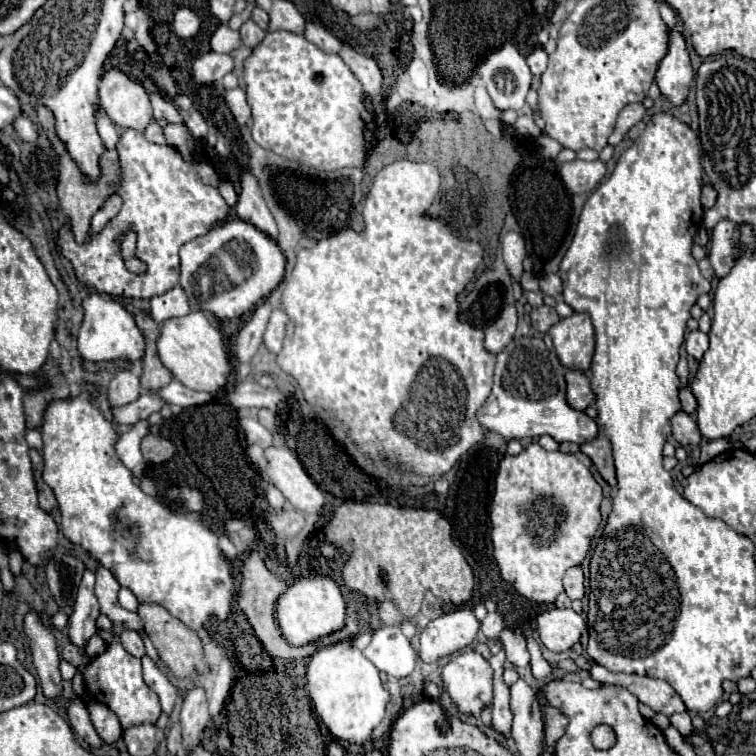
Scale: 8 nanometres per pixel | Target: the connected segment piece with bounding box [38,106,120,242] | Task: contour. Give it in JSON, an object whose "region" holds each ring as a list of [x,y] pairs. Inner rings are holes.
{"region":[[[38,106],[38,122],[40,122],[42,130],[48,134],[54,150],[60,156],[60,168],[58,168],[60,170],[60,176],[58,176],[58,198],[60,198],[60,206],[68,214],[72,232],[76,236],[76,242],[84,242],[86,236],[88,236],[88,230],[90,230],[90,218],[104,204],[104,200],[112,194],[112,190],[118,188],[118,174],[120,174],[120,170],[118,170],[118,154],[116,154],[116,150],[106,148],[102,152],[102,156],[100,156],[100,178],[96,182],[90,182],[90,180],[84,178],[84,174],[78,168],[78,164],[66,152],[66,146],[62,144],[62,140],[56,136],[56,120],[54,120],[54,114],[46,106]]]}

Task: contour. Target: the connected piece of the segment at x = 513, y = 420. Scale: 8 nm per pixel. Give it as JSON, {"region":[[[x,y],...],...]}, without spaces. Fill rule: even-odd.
{"region":[[[516,338],[498,354],[494,388],[490,398],[476,412],[476,420],[484,430],[498,432],[506,438],[538,438],[548,434],[556,442],[584,444],[600,434],[598,424],[592,418],[568,406],[564,366],[538,338]]]}

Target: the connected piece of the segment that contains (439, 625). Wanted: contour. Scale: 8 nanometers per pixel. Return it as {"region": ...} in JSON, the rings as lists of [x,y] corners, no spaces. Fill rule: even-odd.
{"region":[[[460,608],[434,618],[420,634],[420,658],[426,664],[438,662],[472,644],[480,622],[470,608]]]}

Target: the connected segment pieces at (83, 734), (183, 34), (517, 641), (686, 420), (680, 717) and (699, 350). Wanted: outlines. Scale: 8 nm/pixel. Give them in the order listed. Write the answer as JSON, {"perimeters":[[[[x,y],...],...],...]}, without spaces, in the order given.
{"perimeters":[[[[80,698],[68,702],[68,722],[70,726],[74,728],[74,732],[86,742],[90,744],[92,748],[100,748],[102,746],[102,740],[100,736],[96,734],[92,722],[90,722],[90,716],[88,716],[88,710],[84,706],[84,702]]],[[[178,8],[174,14],[174,32],[180,38],[192,38],[200,30],[200,18],[190,8]]],[[[504,628],[502,634],[500,634],[500,640],[502,640],[504,652],[506,652],[506,660],[512,666],[526,668],[530,664],[530,654],[526,650],[526,640],[524,640],[524,636],[522,636],[520,630]]],[[[682,410],[672,418],[672,436],[682,446],[700,442],[700,432],[698,432],[696,422],[692,420],[692,416],[688,416]]],[[[682,712],[682,714],[672,714],[670,716],[670,724],[680,732],[680,734],[690,734],[692,732],[692,722],[690,722],[690,714]]],[[[700,330],[690,332],[688,338],[686,338],[686,352],[688,352],[688,356],[692,356],[694,360],[700,362],[706,350],[708,350],[708,334],[702,334]]]]}

